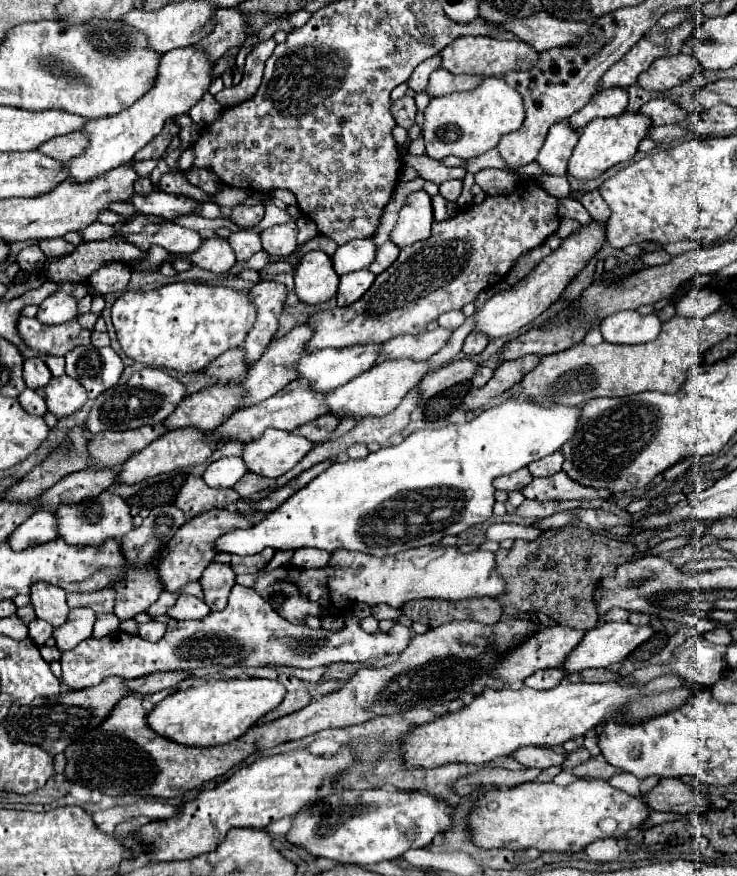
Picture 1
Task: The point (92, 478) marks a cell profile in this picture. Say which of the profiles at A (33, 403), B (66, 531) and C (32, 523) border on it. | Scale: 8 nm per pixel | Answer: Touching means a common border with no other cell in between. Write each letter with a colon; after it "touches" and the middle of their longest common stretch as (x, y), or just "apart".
A: apart
B: touches (82, 500)
C: touches (46, 510)

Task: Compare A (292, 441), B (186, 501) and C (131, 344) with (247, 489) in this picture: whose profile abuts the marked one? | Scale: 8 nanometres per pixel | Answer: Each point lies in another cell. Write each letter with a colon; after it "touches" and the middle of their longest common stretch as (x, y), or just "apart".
A: touches (261, 475)
B: touches (237, 492)
C: apart

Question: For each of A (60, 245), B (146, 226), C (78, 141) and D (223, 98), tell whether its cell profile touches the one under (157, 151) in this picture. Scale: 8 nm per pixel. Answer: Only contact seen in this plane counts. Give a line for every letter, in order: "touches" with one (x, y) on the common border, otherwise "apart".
A: apart
B: apart
C: apart
D: apart

